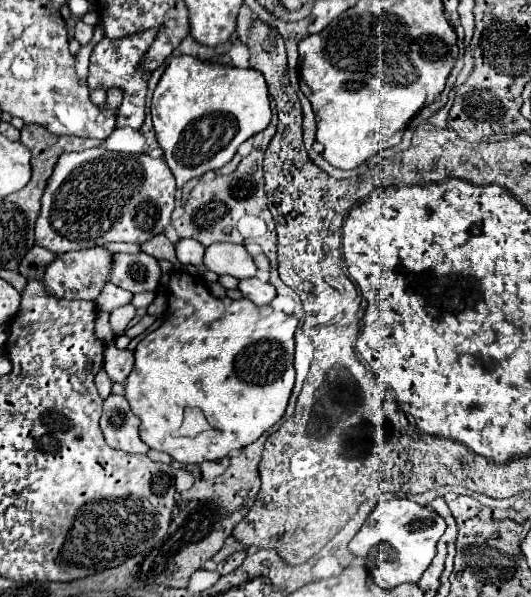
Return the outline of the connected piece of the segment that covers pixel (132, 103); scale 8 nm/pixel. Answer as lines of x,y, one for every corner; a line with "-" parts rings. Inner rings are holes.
151,28
139,34
131,34
127,38
103,38
99,44
95,44
93,52
91,52
91,66
89,66
89,96
93,100
93,104
103,106
107,90
109,88
119,88
123,90
123,102
117,110
117,128
133,128
139,130
143,120
145,120
145,94
147,94
147,70
139,68
139,64
143,62
145,52
151,46
151,40
155,40
159,28

